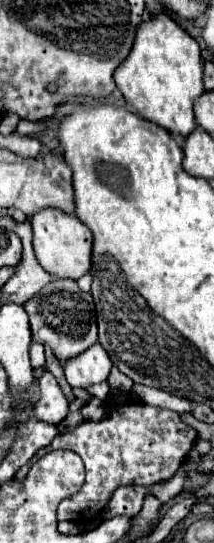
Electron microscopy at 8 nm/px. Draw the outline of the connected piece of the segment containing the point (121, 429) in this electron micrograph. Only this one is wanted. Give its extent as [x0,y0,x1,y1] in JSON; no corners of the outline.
[16,403,196,525]

